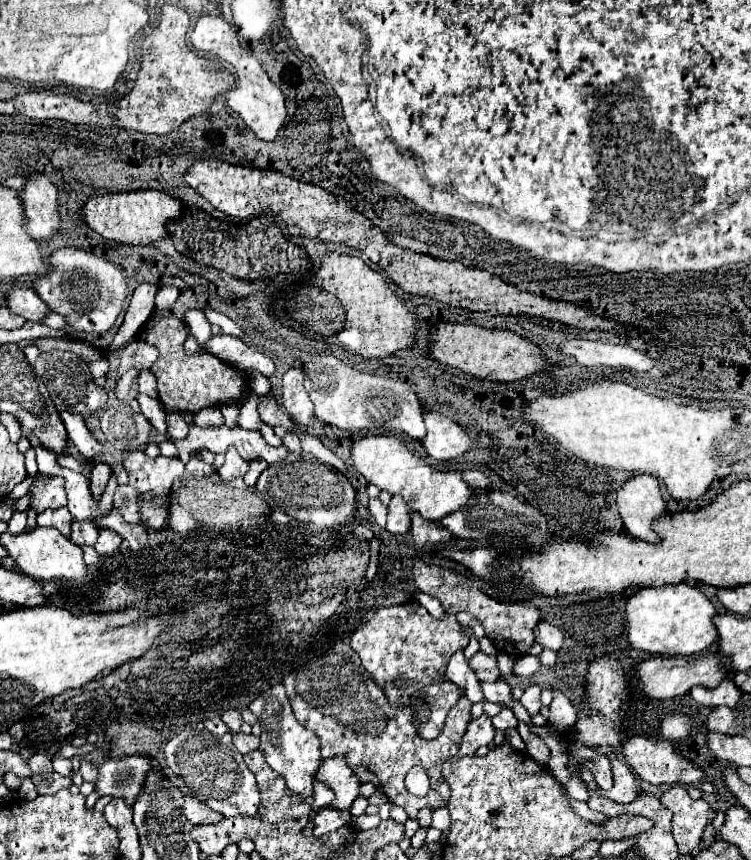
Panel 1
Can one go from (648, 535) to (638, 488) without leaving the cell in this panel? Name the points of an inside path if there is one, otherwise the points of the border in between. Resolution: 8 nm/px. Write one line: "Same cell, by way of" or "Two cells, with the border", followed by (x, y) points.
Same cell, by way of (639, 512)

